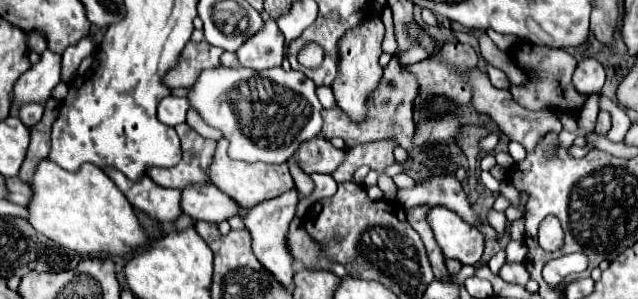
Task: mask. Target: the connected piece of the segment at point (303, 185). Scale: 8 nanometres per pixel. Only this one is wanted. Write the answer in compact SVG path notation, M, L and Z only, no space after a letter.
M289 160L287 164L289 164L289 170L291 170L291 176L293 176L293 180L295 180L297 190L299 190L303 196L309 196L311 190L313 190L313 182L311 182L311 178L309 178L307 174L303 174L303 170L299 170L299 164L297 164L297 162Z

